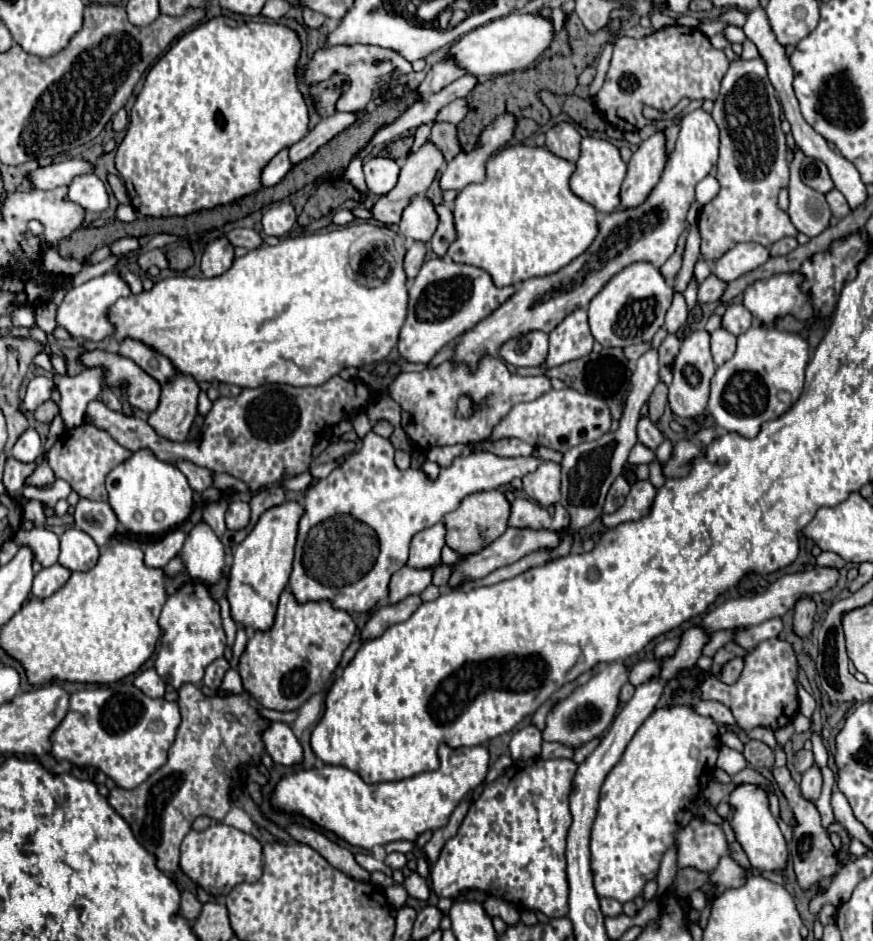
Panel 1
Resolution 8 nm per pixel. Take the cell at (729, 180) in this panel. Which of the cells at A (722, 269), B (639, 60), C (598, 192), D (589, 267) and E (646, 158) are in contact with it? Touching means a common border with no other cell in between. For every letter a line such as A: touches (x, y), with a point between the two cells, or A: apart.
A: touches (741, 242)
B: touches (720, 83)
C: apart
D: touches (719, 137)
E: apart

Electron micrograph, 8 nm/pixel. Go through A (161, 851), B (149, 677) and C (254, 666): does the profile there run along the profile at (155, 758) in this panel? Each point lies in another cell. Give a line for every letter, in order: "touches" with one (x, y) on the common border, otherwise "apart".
A: touches (167, 753)
B: touches (143, 692)
C: apart

